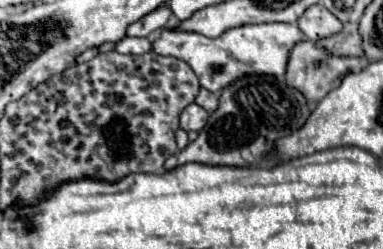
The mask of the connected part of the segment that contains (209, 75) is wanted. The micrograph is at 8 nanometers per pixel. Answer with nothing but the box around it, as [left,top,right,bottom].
[154,24,304,94]

